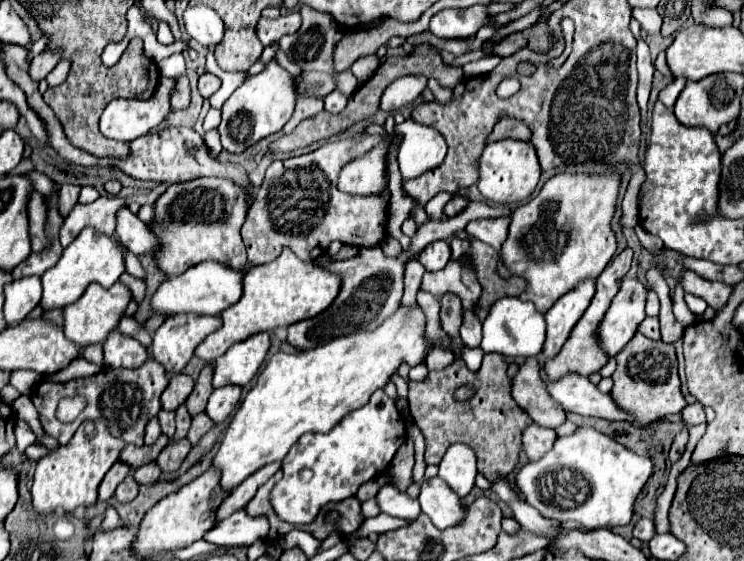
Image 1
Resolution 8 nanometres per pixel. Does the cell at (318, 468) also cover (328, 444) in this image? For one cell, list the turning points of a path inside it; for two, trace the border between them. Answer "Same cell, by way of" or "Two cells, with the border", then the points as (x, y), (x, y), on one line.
Same cell, by way of (321, 466)

